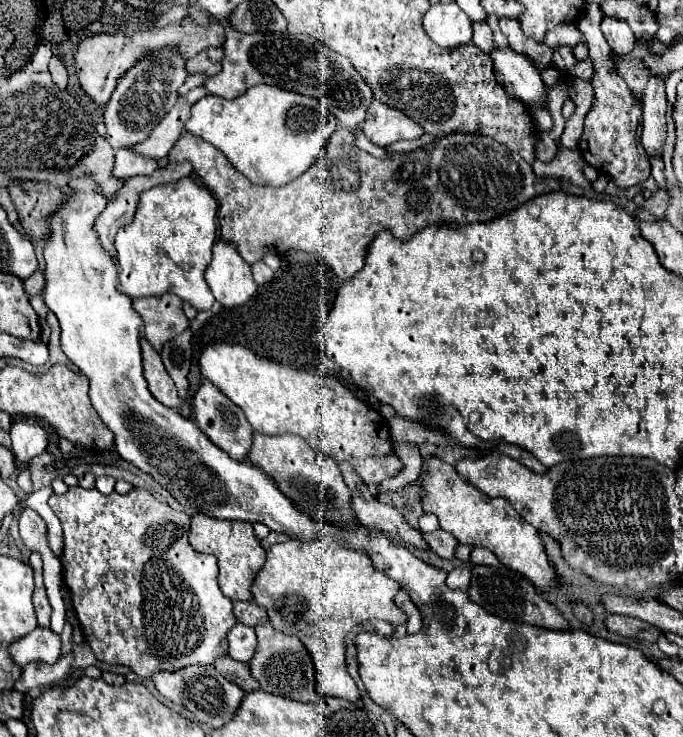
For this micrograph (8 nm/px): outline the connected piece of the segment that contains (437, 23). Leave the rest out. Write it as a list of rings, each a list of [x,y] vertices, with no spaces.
[[[456,2],[430,6],[430,10],[424,16],[424,30],[442,48],[460,48],[460,44],[472,42],[472,20],[466,16],[466,12],[460,10]]]

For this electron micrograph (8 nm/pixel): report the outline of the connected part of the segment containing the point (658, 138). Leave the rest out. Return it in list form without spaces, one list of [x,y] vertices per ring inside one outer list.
[[[650,78],[648,86],[642,94],[644,106],[644,130],[642,130],[642,144],[648,154],[662,154],[662,144],[666,140],[666,94],[664,94],[664,80]]]

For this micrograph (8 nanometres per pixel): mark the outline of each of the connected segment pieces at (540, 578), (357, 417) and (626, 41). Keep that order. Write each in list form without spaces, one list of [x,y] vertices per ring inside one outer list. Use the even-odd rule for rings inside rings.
[[[438,456],[426,458],[426,464],[422,466],[420,472],[420,480],[422,480],[422,508],[426,514],[430,512],[438,516],[442,530],[450,532],[460,544],[482,546],[492,550],[504,566],[524,574],[538,588],[550,590],[556,586],[556,572],[548,562],[538,530],[532,528],[528,522],[524,522],[508,500],[484,496],[484,492],[462,480],[454,470],[454,466],[446,464]]]
[[[233,342],[206,345],[200,355],[200,370],[204,378],[212,380],[244,410],[252,428],[260,434],[298,434],[312,444],[314,452],[334,460],[348,460],[366,484],[378,486],[404,468],[394,454],[388,422],[334,378],[260,358]]]
[[[604,18],[602,32],[604,32],[604,38],[608,40],[612,52],[618,56],[626,56],[636,44],[636,36],[634,36],[632,28],[628,28],[628,24],[624,24],[624,20]]]

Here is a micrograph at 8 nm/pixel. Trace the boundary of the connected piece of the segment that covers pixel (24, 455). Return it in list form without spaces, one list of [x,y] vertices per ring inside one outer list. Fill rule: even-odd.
[[[28,418],[28,420],[14,422],[10,436],[12,436],[12,452],[14,452],[16,468],[18,468],[16,482],[24,492],[30,494],[32,480],[30,480],[28,466],[30,466],[34,456],[40,456],[46,450],[46,446],[48,446],[46,430],[36,420]]]

